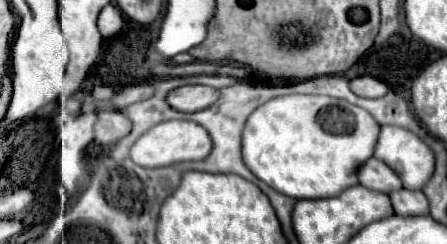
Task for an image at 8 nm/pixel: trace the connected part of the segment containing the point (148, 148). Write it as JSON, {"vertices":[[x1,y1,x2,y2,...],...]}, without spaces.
{"vertices":[[169,120,161,122,149,132,145,132,131,148,131,160,143,168,163,168,177,162,193,162,193,160,205,160,211,152,211,136,209,132,189,120]]}

